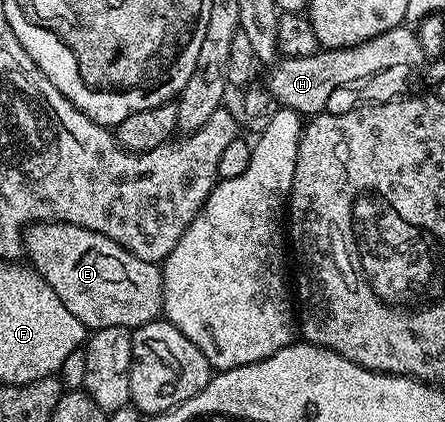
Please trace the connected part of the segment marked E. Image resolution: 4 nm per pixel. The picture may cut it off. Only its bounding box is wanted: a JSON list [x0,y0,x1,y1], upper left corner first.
[23,221,162,331]

